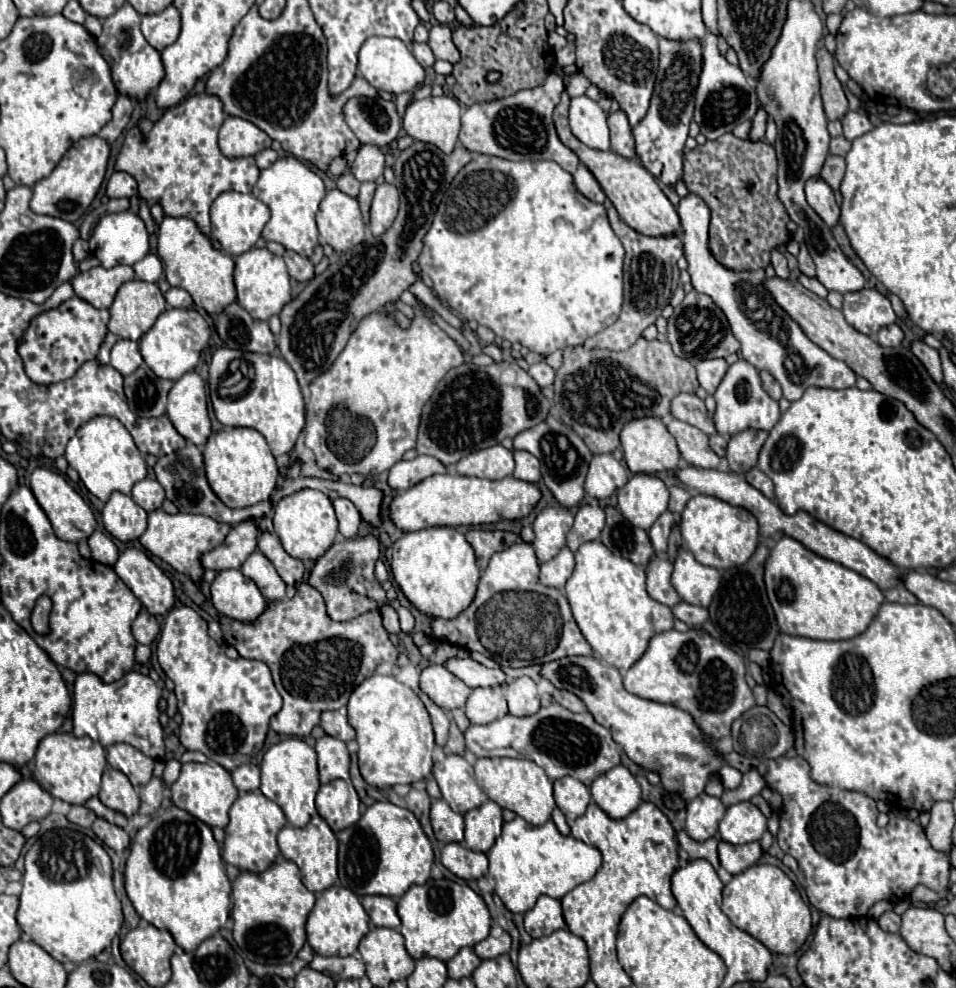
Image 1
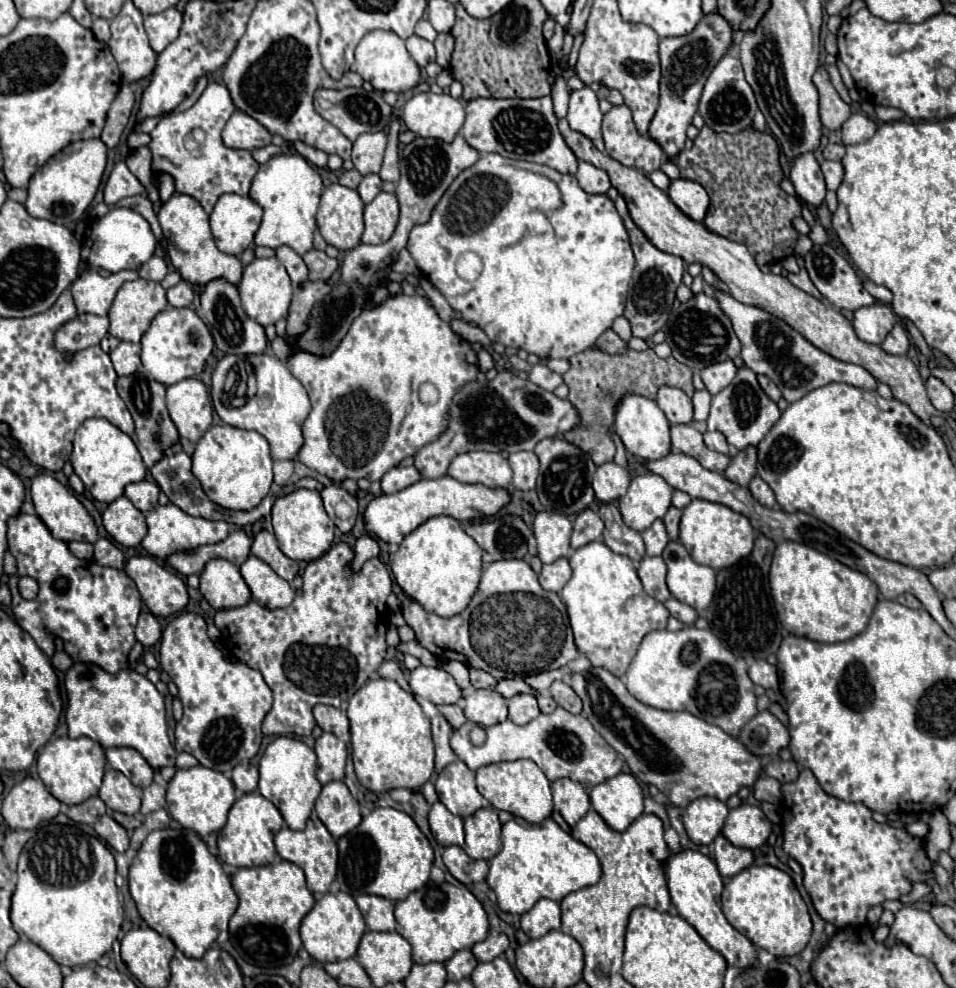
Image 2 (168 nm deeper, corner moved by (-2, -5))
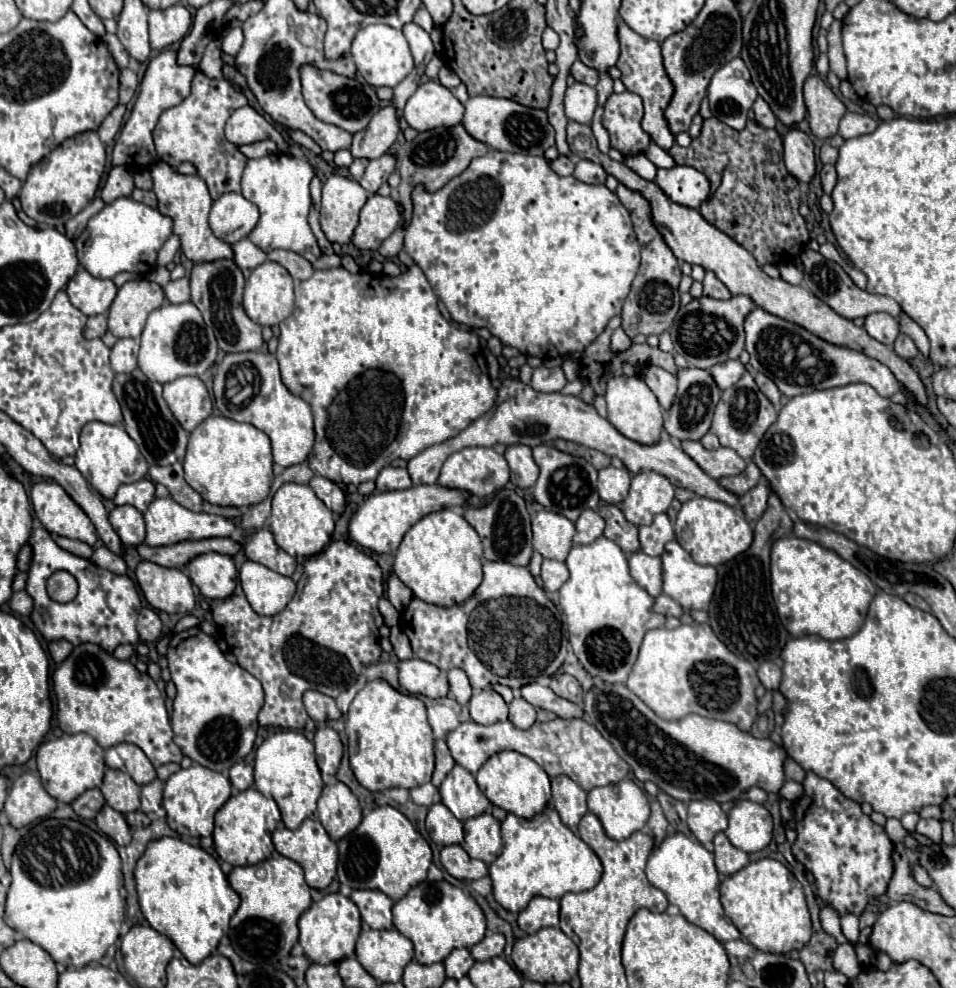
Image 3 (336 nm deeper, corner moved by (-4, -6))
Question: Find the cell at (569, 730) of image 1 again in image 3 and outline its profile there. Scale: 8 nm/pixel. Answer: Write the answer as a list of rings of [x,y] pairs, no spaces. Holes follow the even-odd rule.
[[[554,718],[550,722],[534,722],[528,730],[520,730],[516,728],[510,720],[506,722],[498,722],[498,724],[490,724],[490,726],[482,726],[482,724],[476,724],[476,722],[464,722],[460,724],[456,730],[452,730],[446,738],[448,742],[448,748],[450,748],[450,754],[452,758],[456,760],[456,764],[460,764],[462,768],[466,768],[468,772],[476,774],[478,768],[494,754],[498,752],[504,752],[504,750],[514,750],[514,752],[520,752],[528,758],[532,758],[536,764],[540,764],[546,774],[550,778],[556,778],[556,776],[568,776],[572,778],[576,784],[582,786],[582,790],[590,792],[592,788],[596,786],[608,786],[608,784],[616,784],[620,780],[624,780],[630,772],[630,766],[616,754],[616,750],[612,748],[612,744],[588,722],[584,722],[582,718]]]

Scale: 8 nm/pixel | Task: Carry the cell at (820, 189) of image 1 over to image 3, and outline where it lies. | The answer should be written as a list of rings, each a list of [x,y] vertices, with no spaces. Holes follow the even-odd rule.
[[[798,128],[788,130],[784,136],[784,162],[788,172],[804,184],[810,184],[810,180],[816,174],[816,156],[814,156],[814,144],[808,138],[808,134],[800,132]]]

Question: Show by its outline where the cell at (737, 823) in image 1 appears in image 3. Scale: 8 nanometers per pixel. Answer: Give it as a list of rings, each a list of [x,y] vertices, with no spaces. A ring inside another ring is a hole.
[[[740,800],[730,810],[728,828],[724,832],[736,848],[744,852],[758,852],[770,844],[772,830],[772,816],[762,804]]]

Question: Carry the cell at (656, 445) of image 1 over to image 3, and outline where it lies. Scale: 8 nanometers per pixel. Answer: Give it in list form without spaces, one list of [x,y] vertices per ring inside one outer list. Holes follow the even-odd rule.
[[[626,376],[610,378],[606,402],[608,402],[608,420],[620,434],[644,446],[660,442],[660,434],[664,430],[664,412],[662,406],[658,404],[658,398],[654,396],[654,392],[650,392],[650,388],[646,388],[646,382],[642,378],[626,378]]]

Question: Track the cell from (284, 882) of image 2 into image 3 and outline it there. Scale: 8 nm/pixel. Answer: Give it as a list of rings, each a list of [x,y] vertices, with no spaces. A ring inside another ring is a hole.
[[[272,856],[260,864],[254,866],[238,866],[228,874],[228,882],[230,886],[238,892],[242,904],[236,910],[236,914],[230,920],[230,942],[232,948],[236,950],[236,954],[252,964],[280,964],[290,956],[292,946],[298,942],[298,918],[302,916],[304,910],[310,908],[312,904],[312,896],[310,896],[310,886],[304,880],[304,872],[302,868],[286,858],[286,856]]]

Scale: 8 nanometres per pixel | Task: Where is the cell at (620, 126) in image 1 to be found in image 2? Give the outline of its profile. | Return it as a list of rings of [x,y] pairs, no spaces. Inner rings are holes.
[[[624,103],[614,105],[608,113],[604,113],[602,135],[608,155],[626,167],[648,173],[656,171],[666,159],[656,141],[652,141],[650,137],[642,137],[636,131],[632,113]]]

